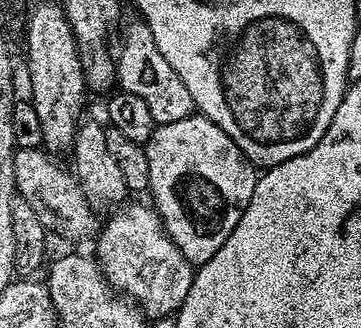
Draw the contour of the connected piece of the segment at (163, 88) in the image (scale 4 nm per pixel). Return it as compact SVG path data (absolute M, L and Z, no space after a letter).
M136 19L125 29L121 37L121 50L115 53L115 81L124 92L139 95L147 103L151 111L154 126L167 123L179 123L179 119L194 116L195 106L191 99L191 91L175 75L175 67L163 59L159 47L155 47L155 35L151 35L151 27L143 19Z

